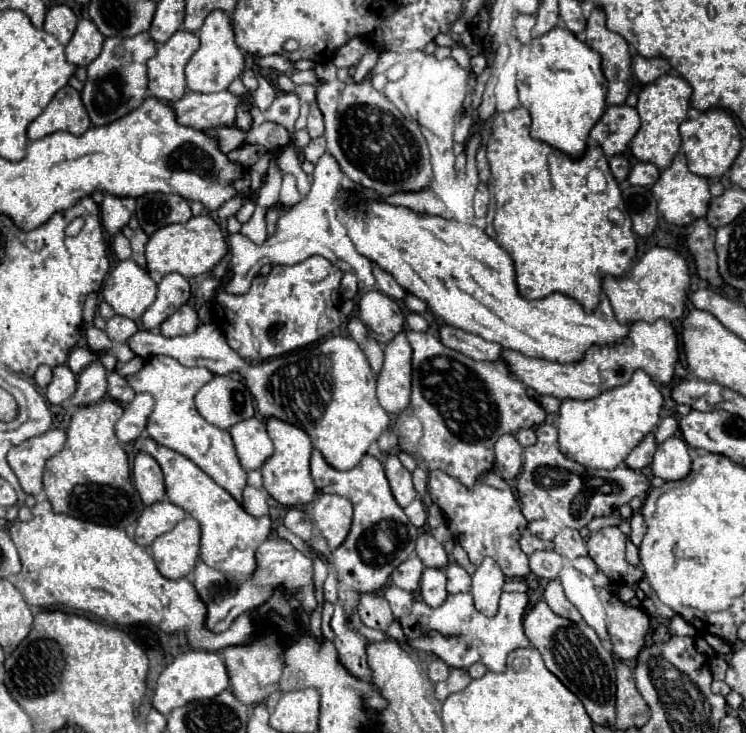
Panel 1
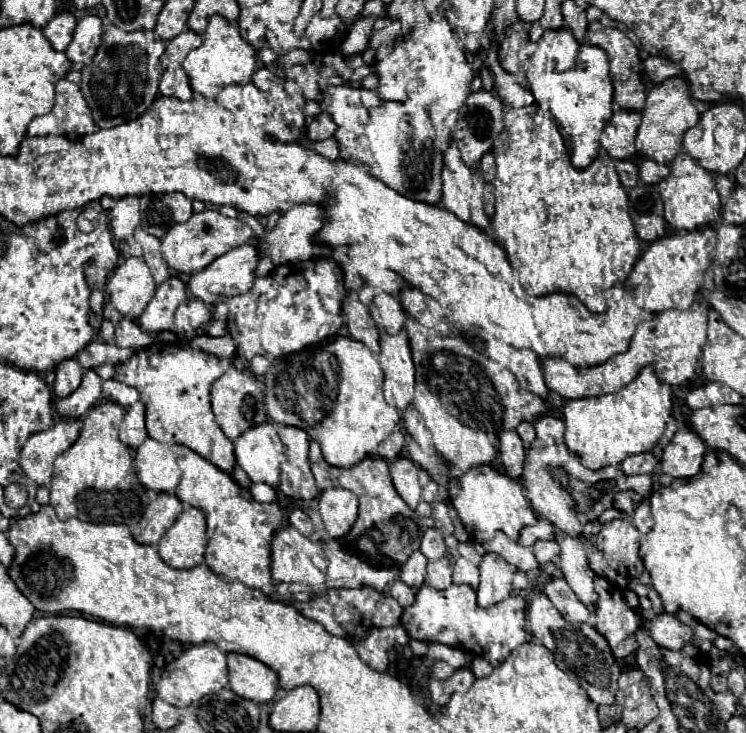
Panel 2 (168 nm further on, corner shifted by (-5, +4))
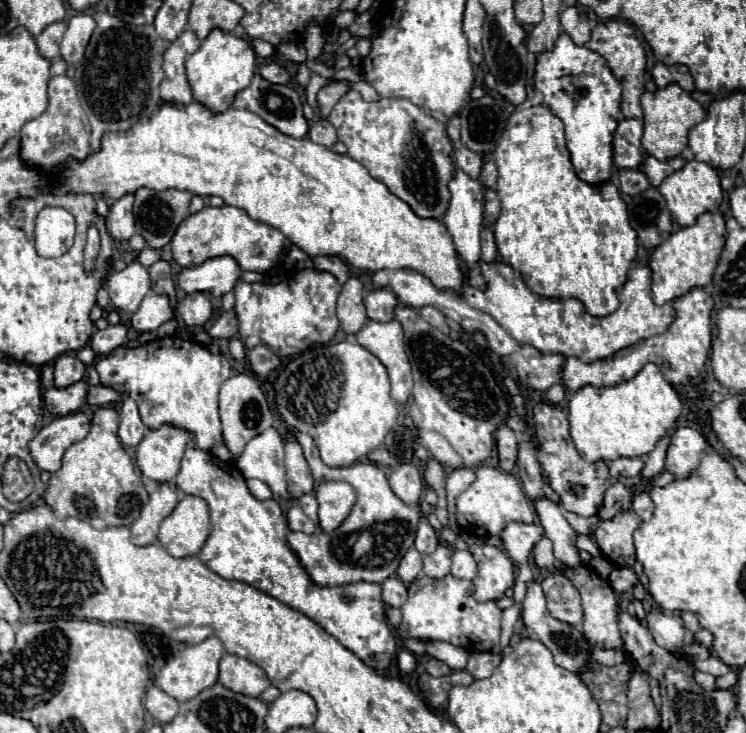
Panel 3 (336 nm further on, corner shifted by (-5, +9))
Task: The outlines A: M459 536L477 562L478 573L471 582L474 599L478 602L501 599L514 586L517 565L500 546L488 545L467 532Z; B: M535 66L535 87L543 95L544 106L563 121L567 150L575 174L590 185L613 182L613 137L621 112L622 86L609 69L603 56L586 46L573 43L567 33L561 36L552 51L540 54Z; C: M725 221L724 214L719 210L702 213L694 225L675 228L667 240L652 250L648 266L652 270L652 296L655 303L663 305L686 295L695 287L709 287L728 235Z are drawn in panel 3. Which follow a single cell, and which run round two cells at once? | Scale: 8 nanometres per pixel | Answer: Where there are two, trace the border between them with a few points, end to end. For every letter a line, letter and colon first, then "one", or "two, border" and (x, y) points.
A: one
B: one
C: one

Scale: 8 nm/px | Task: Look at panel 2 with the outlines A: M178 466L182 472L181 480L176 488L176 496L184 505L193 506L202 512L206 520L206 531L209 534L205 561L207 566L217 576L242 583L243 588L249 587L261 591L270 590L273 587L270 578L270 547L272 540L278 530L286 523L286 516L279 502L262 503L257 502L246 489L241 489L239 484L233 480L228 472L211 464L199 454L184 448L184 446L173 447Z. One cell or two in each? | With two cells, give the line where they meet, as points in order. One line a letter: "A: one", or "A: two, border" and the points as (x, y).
A: one

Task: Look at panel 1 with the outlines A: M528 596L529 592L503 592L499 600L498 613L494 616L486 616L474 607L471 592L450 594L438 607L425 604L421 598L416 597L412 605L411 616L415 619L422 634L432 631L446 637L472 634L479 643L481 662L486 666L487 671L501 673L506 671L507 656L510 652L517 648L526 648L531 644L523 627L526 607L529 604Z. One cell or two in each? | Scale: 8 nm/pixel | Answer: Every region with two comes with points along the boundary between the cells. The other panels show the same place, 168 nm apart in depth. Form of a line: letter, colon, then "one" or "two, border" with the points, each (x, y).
A: one

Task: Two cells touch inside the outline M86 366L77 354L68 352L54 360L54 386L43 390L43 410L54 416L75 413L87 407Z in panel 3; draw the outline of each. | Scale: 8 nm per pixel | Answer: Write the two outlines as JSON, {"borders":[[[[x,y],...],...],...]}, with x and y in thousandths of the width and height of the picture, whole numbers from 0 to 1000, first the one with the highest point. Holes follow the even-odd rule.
{"borders":[[[[91,480],[72,491],[72,527],[79,531],[94,528],[97,524],[115,516],[115,499],[103,483]]],[[[117,516],[84,531],[68,527],[56,535],[58,559],[72,568],[84,568],[114,558],[117,531]]]]}

